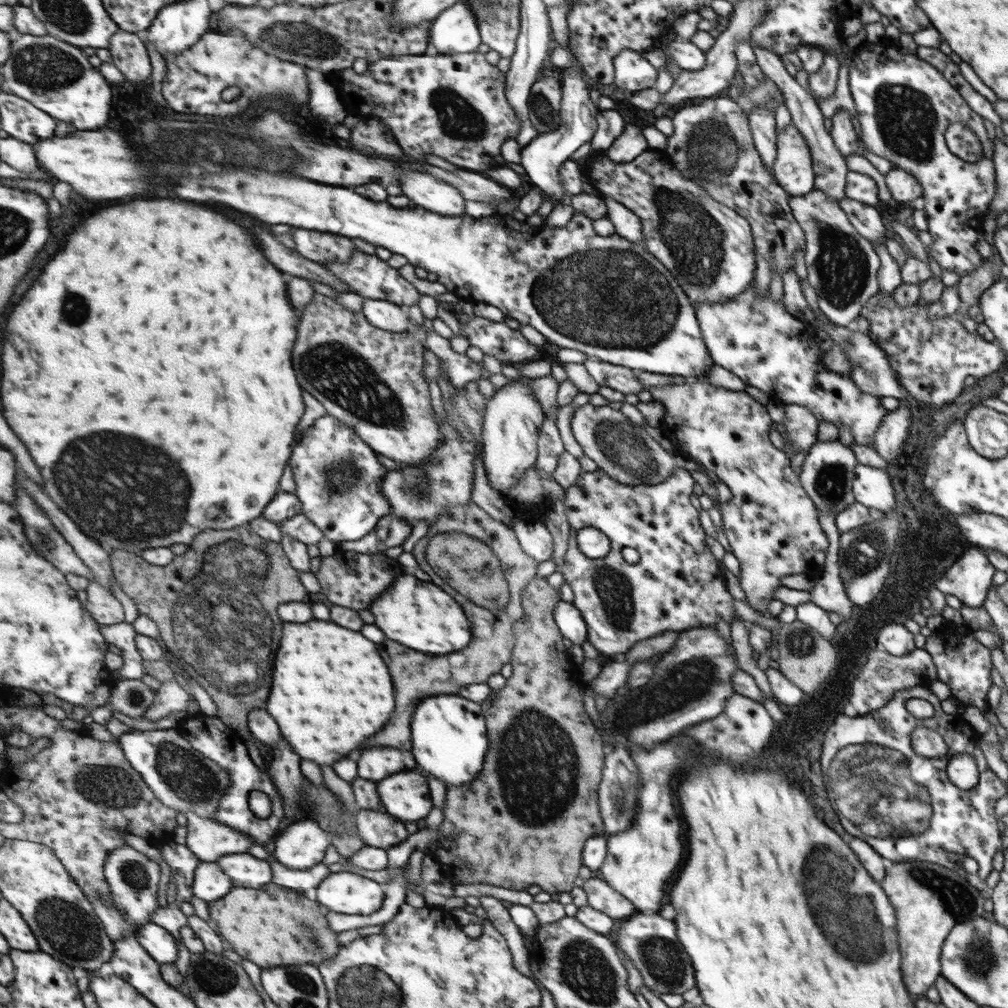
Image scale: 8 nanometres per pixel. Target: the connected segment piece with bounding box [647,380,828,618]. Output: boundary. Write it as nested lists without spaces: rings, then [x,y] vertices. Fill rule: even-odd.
[[[693,380],[685,384],[662,384],[651,386],[650,392],[653,401],[660,402],[664,408],[663,421],[667,427],[665,438],[669,440],[678,455],[689,458],[710,470],[715,479],[720,480],[731,492],[731,499],[721,503],[722,532],[727,537],[731,554],[739,562],[740,574],[737,576],[739,586],[745,596],[745,604],[758,613],[771,617],[765,606],[773,598],[773,590],[781,586],[781,578],[791,577],[802,573],[809,573],[817,578],[824,569],[827,538],[817,524],[816,506],[807,508],[811,504],[804,488],[799,486],[797,476],[789,468],[789,460],[785,454],[771,446],[767,440],[771,415],[765,406],[749,398],[746,392],[731,392],[724,388],[717,388],[712,384]]]

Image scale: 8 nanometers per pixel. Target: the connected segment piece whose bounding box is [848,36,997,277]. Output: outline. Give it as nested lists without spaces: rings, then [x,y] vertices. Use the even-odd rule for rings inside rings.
[[[884,36],[876,44],[865,43],[852,56],[848,69],[848,88],[860,125],[858,138],[866,152],[883,157],[894,167],[908,171],[924,190],[921,194],[924,202],[922,210],[928,217],[926,231],[931,237],[928,245],[931,258],[937,262],[941,270],[951,270],[960,277],[975,270],[984,260],[975,250],[979,236],[977,228],[981,226],[969,222],[981,222],[979,216],[987,210],[989,200],[992,200],[997,192],[996,174],[993,174],[993,164],[991,164],[993,145],[987,140],[987,130],[981,122],[982,117],[969,109],[960,93],[949,84],[935,66],[927,65],[925,60],[915,55],[902,54],[897,42]],[[955,121],[971,127],[972,133],[979,139],[983,154],[978,161],[965,162],[964,159],[957,158],[947,145],[944,132],[949,123]]]

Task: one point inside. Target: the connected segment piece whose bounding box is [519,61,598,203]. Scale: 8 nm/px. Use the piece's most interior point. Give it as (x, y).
(540, 159)

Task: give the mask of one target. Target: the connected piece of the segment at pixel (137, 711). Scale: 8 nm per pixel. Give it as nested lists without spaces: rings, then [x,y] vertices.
[[[122,680],[115,683],[108,708],[128,717],[143,717],[158,699],[158,690],[147,686],[143,680]]]

